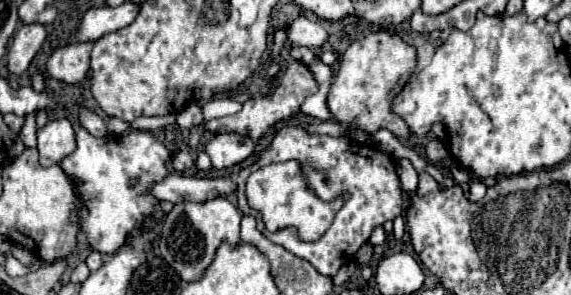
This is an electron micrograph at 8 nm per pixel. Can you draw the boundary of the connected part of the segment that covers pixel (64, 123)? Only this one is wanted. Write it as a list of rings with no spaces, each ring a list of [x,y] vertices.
[[[66,118],[50,120],[44,128],[38,130],[38,152],[42,166],[60,164],[74,150],[76,150],[74,130]]]

